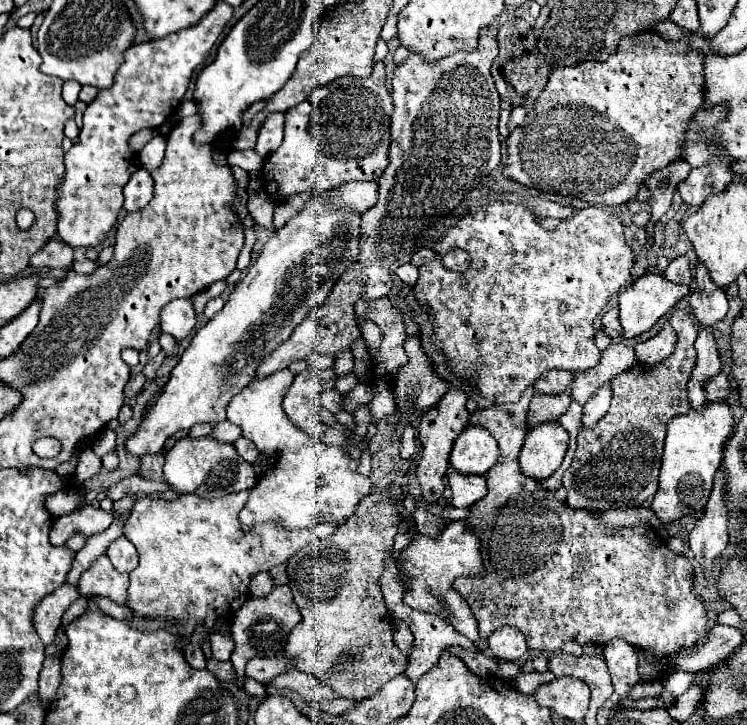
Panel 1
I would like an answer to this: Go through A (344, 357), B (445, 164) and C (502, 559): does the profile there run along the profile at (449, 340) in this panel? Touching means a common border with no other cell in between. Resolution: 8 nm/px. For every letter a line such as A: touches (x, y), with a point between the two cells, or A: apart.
A: apart
B: touches (450, 227)
C: touches (512, 402)

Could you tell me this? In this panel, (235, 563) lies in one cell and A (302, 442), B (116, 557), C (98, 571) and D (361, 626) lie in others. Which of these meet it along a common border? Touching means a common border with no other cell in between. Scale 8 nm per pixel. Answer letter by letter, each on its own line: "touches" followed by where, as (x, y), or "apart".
A: touches (283, 526)
B: touches (133, 548)
C: touches (126, 590)
D: touches (298, 551)

